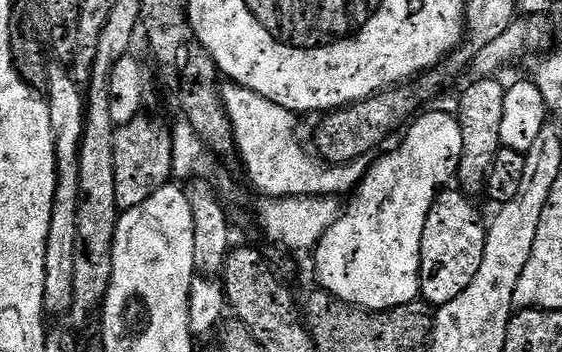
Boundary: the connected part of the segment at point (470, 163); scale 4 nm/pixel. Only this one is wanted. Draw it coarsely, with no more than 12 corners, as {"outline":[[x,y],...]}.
{"outline":[[494,76],[470,81],[455,109],[463,132],[456,181],[484,191],[503,148],[507,86]]}

